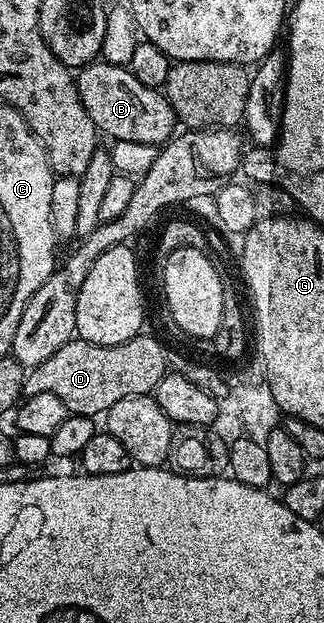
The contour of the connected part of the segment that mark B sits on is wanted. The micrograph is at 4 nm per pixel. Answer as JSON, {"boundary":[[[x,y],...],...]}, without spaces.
{"boundary":[[[105,62],[88,64],[77,73],[76,83],[88,118],[92,118],[99,133],[107,132],[111,141],[162,146],[175,135],[176,117],[165,95],[157,88],[144,86],[144,82],[136,82],[129,67]]]}

